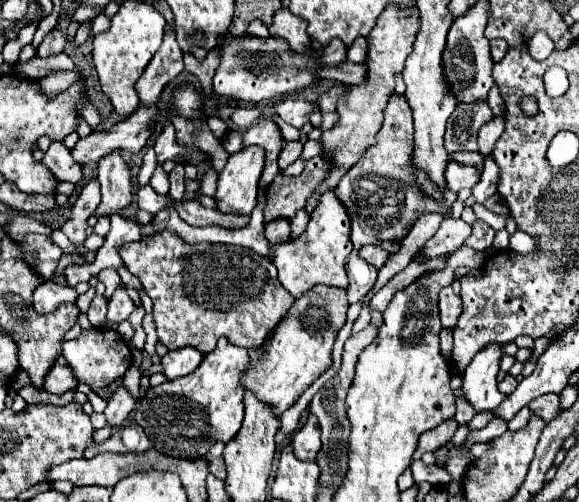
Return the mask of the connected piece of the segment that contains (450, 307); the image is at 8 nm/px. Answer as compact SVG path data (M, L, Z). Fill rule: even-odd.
M443 287L439 291L439 315L441 315L441 325L445 329L455 329L457 319L461 315L461 297L455 295L451 287Z

